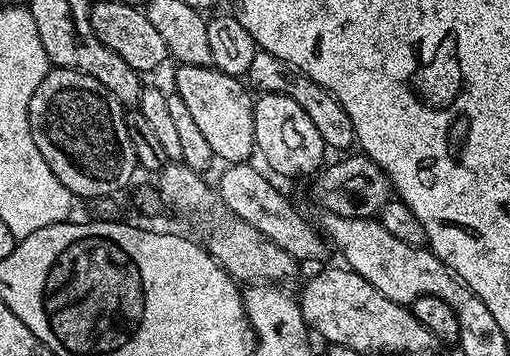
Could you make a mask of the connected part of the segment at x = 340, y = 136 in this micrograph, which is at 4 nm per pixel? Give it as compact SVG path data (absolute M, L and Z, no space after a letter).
M257 50L254 61L250 64L246 83L253 92L265 95L270 93L285 95L290 97L290 101L294 101L301 109L306 109L306 113L310 113L310 121L314 121L318 133L322 133L325 148L332 150L333 147L334 150L340 151L336 153L344 153L351 148L348 146L356 143L354 125L350 125L350 117L344 106L329 91L322 89L322 85L318 85L318 81L306 77L306 73L302 73L297 67L292 67L286 61L274 57L274 53Z

